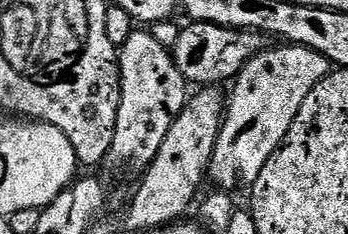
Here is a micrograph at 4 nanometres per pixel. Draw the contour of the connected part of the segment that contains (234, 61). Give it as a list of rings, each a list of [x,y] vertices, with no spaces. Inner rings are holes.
[[[194,21],[182,28],[178,42],[171,49],[175,67],[179,69],[190,86],[217,87],[226,81],[232,82],[241,69],[253,57],[265,52],[267,38],[252,29],[228,29],[215,23]]]

